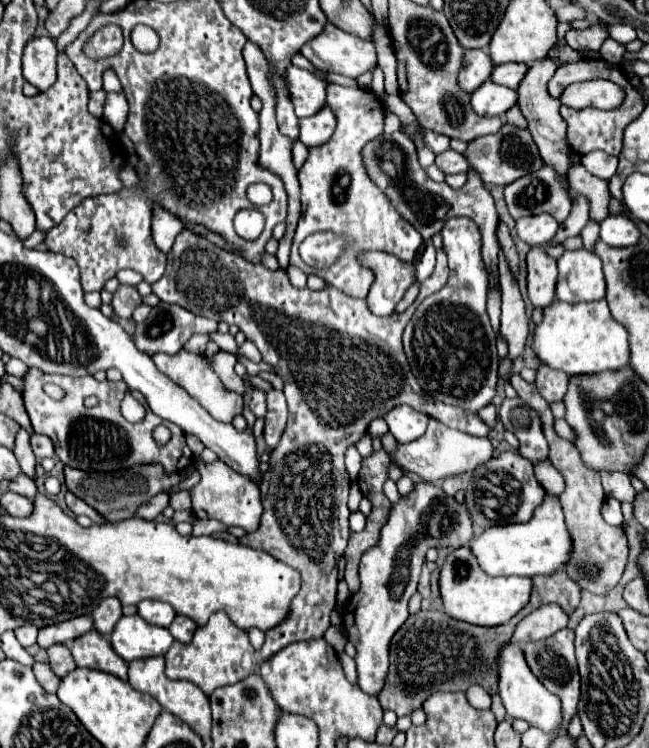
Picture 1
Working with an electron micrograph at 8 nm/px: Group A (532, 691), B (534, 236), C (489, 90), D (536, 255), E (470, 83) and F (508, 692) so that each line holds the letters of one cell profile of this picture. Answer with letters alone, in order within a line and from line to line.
A F
B
C
D
E

